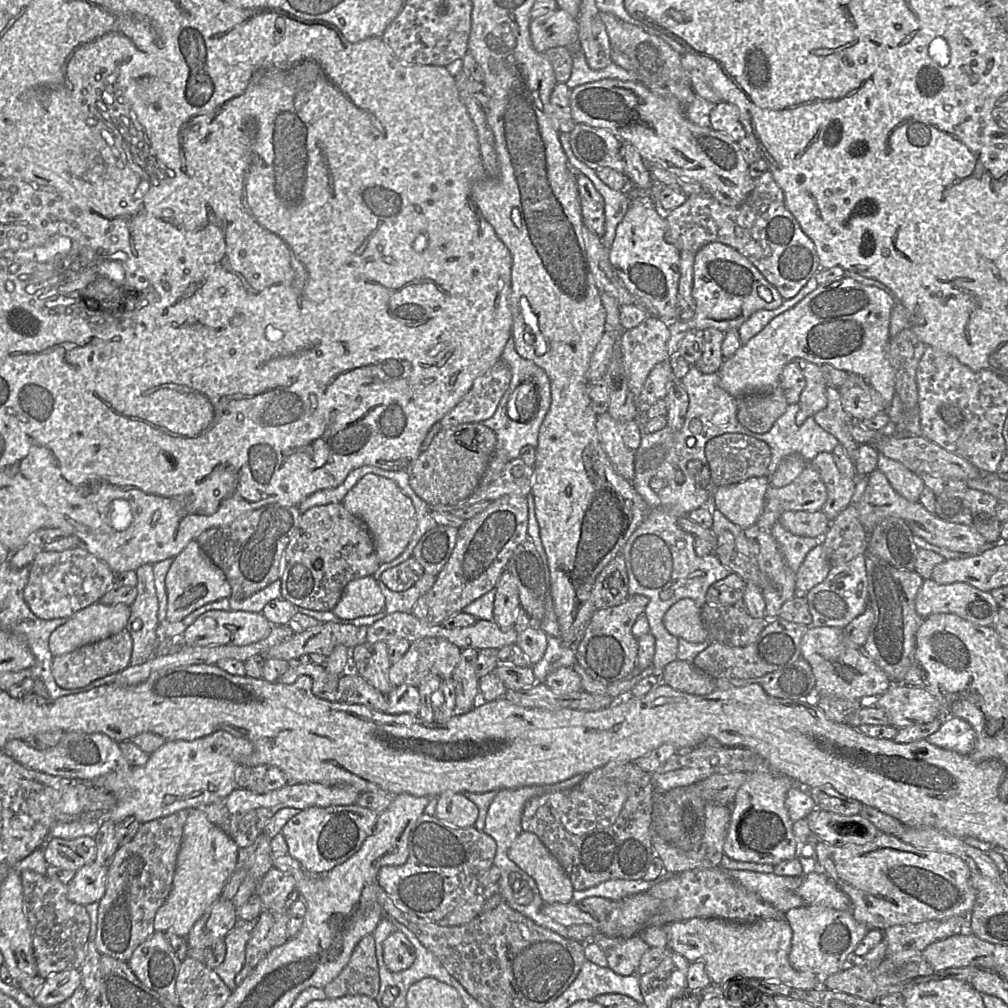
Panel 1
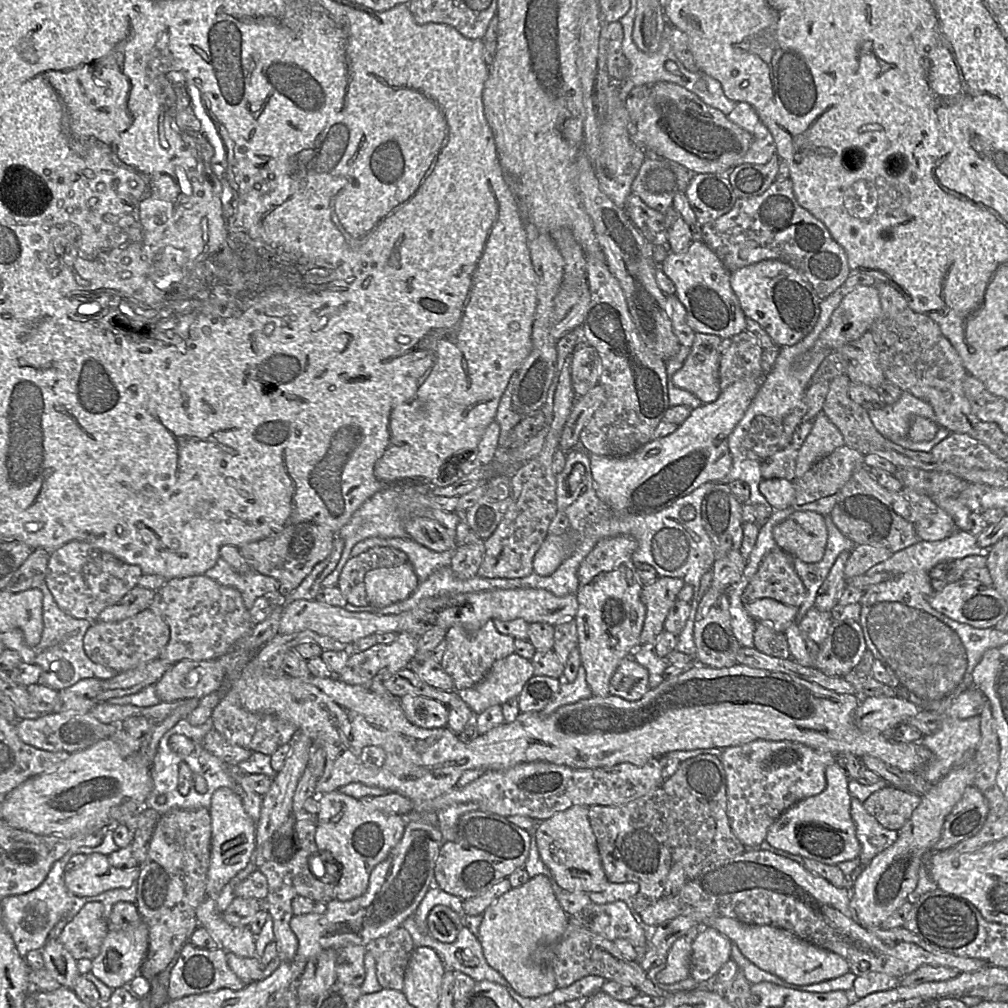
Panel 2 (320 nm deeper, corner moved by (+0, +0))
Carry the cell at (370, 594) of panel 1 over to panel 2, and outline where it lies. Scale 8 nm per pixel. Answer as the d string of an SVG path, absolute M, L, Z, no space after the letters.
M409 562L397 567L374 569L365 575L368 605L376 608L405 600L419 585L417 575Z

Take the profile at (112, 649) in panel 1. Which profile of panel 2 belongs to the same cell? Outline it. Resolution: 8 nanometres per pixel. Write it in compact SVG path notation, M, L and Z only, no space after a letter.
M147 609L117 622L95 621L85 633L83 647L92 662L122 673L158 658L169 639L170 628L167 623Z

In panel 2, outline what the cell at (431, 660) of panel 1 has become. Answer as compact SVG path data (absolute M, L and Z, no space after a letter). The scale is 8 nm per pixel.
M490 620L476 632L468 632L460 626L450 627L445 634L446 649L440 664L454 683L454 690L463 692L482 681L496 661L514 653L515 638L499 633Z

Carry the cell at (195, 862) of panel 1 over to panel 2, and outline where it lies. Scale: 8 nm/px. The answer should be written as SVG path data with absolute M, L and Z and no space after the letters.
M219 788L213 793L208 811L211 816L211 855L205 896L216 900L222 888L252 859L255 822L244 811L240 797L229 788Z

